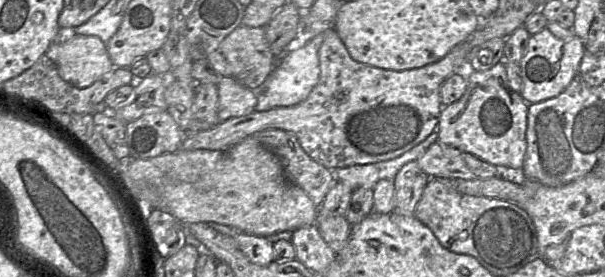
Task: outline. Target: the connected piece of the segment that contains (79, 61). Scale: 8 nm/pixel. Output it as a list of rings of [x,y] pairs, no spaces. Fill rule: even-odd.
[[[76,34],[72,39],[63,44],[52,42],[45,54],[56,64],[60,76],[77,88],[91,86],[114,69],[106,48],[106,43],[93,35]]]

